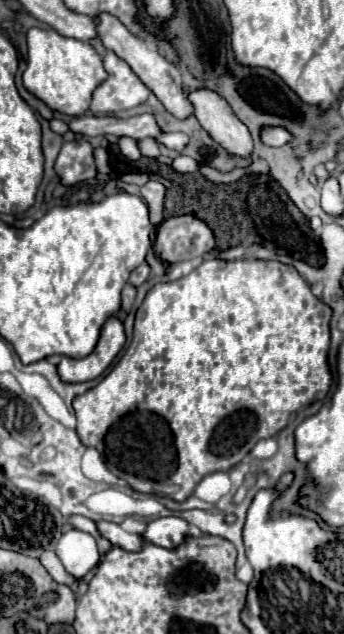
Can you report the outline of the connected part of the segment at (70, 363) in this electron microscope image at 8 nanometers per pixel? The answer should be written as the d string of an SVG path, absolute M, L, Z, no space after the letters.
M111 317L103 331L101 339L95 347L95 351L83 359L71 359L61 357L61 363L57 365L57 371L65 383L83 383L97 379L117 357L117 353L125 345L125 331L117 317Z

